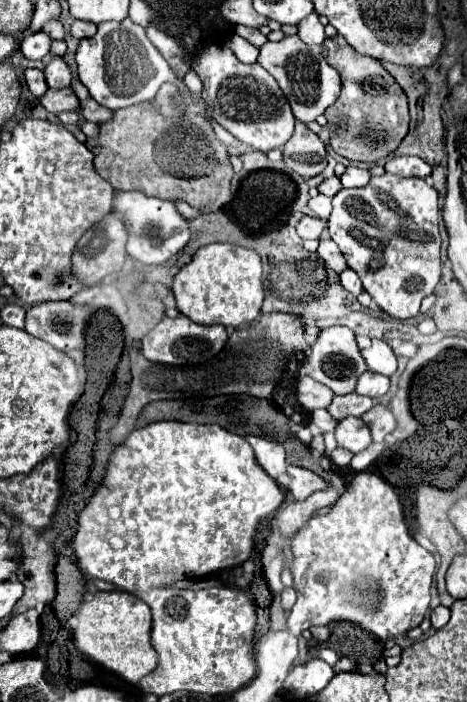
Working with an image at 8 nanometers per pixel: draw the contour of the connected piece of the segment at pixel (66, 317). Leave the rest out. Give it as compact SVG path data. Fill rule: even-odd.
M51 301L35 305L27 311L25 331L51 343L55 349L69 353L85 345L85 325L89 313L83 307L75 307L69 301Z

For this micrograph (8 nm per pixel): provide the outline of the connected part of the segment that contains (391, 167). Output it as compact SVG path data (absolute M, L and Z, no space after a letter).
M393 157L385 163L385 171L399 177L417 177L425 179L431 175L431 167L419 157Z

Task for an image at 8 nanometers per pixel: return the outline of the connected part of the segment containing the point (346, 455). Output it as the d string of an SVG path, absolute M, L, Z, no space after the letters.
M337 447L329 457L331 457L331 461L333 461L337 467L347 467L347 465L349 465L349 461L351 461L351 457L353 457L353 453L351 453L351 451L347 451L347 449Z

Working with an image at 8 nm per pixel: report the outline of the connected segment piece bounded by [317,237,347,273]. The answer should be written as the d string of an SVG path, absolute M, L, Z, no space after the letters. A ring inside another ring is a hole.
M319 239L319 249L317 249L317 255L335 271L335 273L341 273L347 263L345 263L345 257L341 255L339 247L331 241L331 239Z

